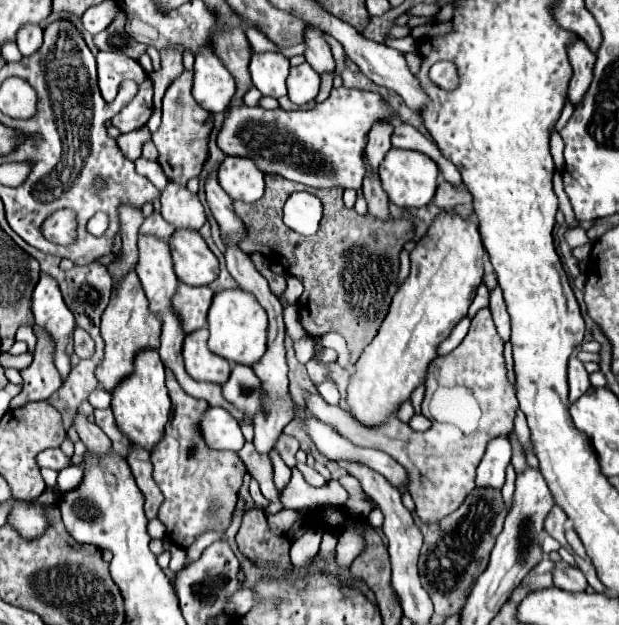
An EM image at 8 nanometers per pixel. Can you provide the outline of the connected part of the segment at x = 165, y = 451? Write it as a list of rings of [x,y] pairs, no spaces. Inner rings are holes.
[[[167,369],[167,389],[173,403],[173,417],[165,425],[165,437],[157,443],[157,449],[151,453],[153,479],[163,493],[163,503],[159,507],[159,520],[166,527],[168,540],[187,549],[197,535],[217,529],[226,531],[231,525],[235,503],[238,500],[239,487],[245,477],[245,465],[235,451],[213,451],[205,445],[199,433],[199,417],[207,409],[207,403],[195,397],[189,397],[173,373]],[[219,505],[215,511],[209,509]]]

